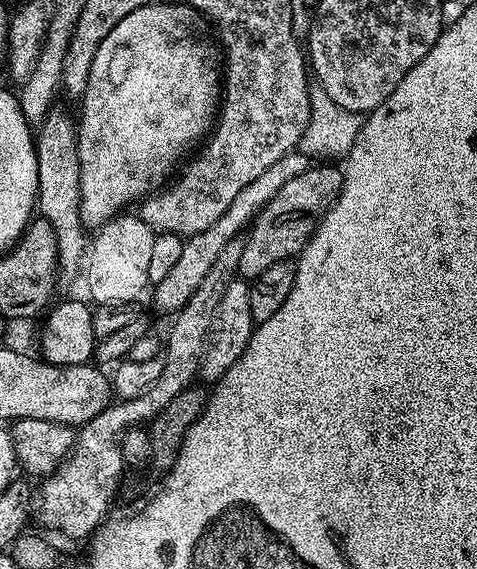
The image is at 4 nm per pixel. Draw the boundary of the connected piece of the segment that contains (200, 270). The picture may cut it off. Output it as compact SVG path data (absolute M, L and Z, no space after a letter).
M294 150L279 158L270 169L265 170L263 174L255 178L254 182L239 190L235 198L229 203L229 208L214 226L201 231L197 235L188 237L183 243L179 254L179 259L175 262L174 269L154 285L153 306L154 308L167 316L177 313L191 294L203 282L206 274L213 269L214 262L218 260L219 254L226 251L229 242L242 230L242 232L252 223L254 217L265 208L267 202L279 192L285 182L295 178L297 174L303 174L311 167L311 160L300 150Z

